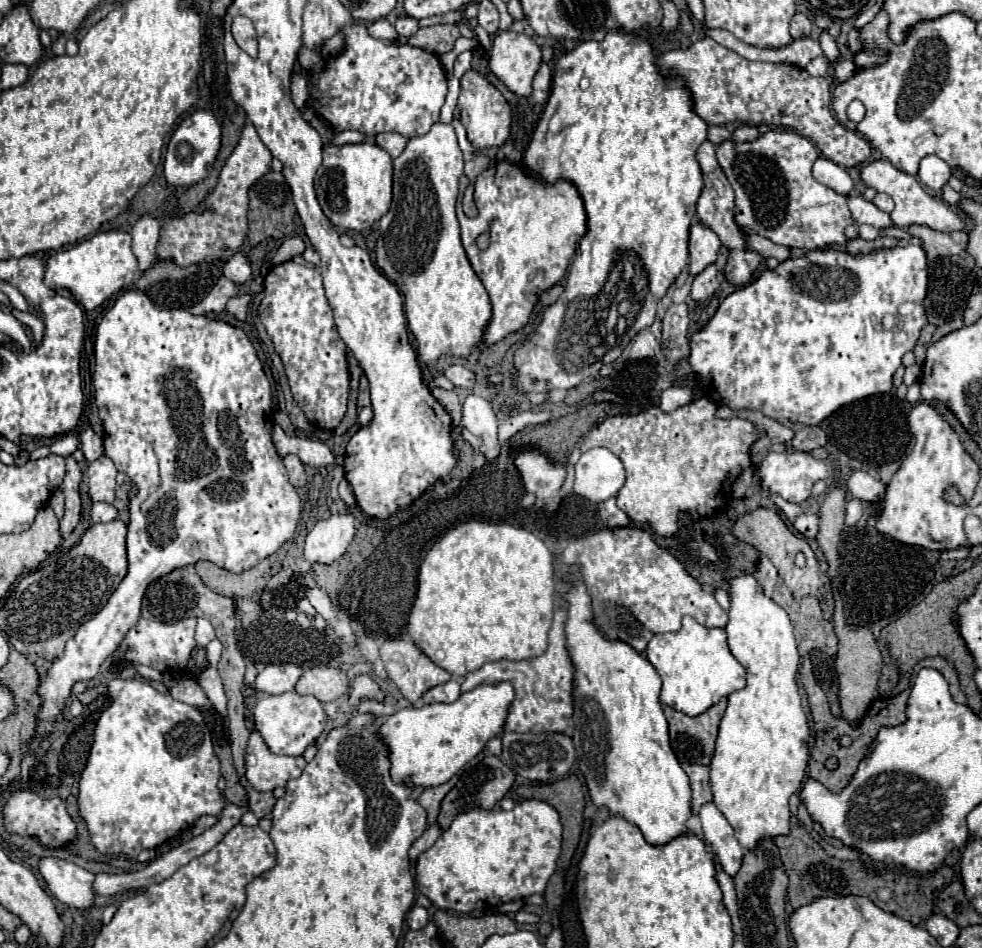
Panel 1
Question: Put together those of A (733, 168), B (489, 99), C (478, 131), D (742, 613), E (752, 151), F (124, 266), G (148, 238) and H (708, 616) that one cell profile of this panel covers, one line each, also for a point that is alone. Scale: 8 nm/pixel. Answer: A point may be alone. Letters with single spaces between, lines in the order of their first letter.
A E
B C
D
F
G
H

